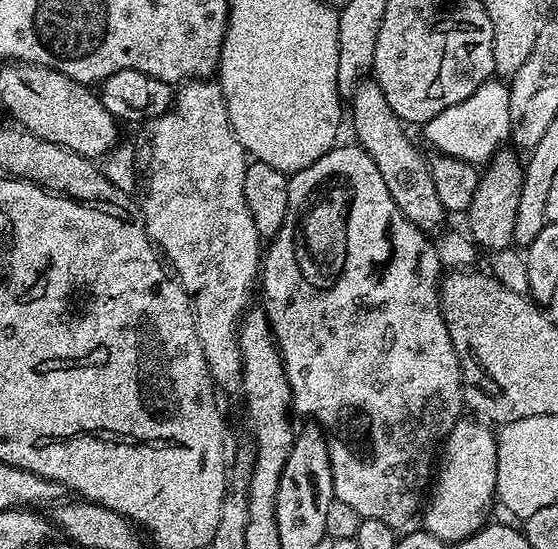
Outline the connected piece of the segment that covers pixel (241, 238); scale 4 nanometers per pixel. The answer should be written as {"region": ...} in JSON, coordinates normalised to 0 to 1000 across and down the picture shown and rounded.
{"region":[[[339,146],[314,166],[312,184],[294,208],[280,215],[267,215],[256,224],[251,237],[251,260],[242,260],[242,282],[256,291],[254,302],[265,308],[265,355],[254,366],[254,388],[258,392],[258,413],[265,417],[265,432],[283,450],[292,475],[305,486],[339,543],[344,546],[344,574],[355,605],[355,619],[362,619],[362,641],[369,641],[369,663],[380,679],[380,694],[396,712],[430,710],[430,687],[434,685],[434,648],[430,647],[430,583],[446,563],[444,548],[452,543],[452,521],[461,519],[462,501],[470,492],[470,435],[462,415],[455,415],[455,397],[448,393],[448,379],[441,372],[441,350],[437,330],[441,328],[441,306],[448,293],[437,264],[427,255],[419,233],[412,226],[412,211],[405,197],[401,169],[387,146]]]}

